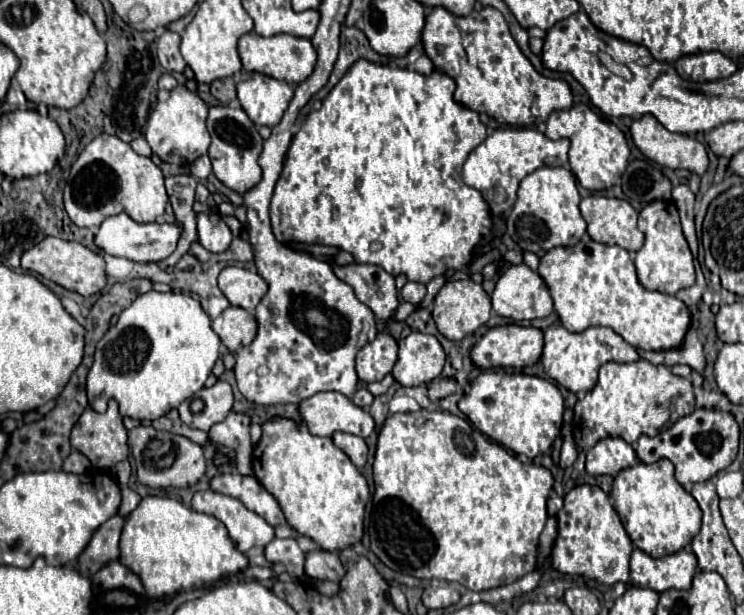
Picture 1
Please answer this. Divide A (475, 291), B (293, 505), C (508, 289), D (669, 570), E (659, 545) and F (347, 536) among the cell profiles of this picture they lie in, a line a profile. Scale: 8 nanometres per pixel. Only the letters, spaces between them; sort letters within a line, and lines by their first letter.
A
B F
C
D
E

